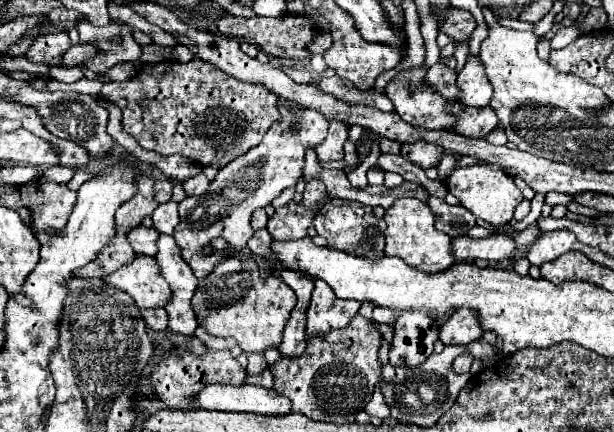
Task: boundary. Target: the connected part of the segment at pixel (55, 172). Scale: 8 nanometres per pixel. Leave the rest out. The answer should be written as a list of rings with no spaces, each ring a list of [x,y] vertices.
[[[49,166],[43,170],[43,176],[53,180],[53,182],[59,182],[59,184],[67,184],[71,178],[73,178],[75,170],[73,168],[65,168],[65,166]]]

